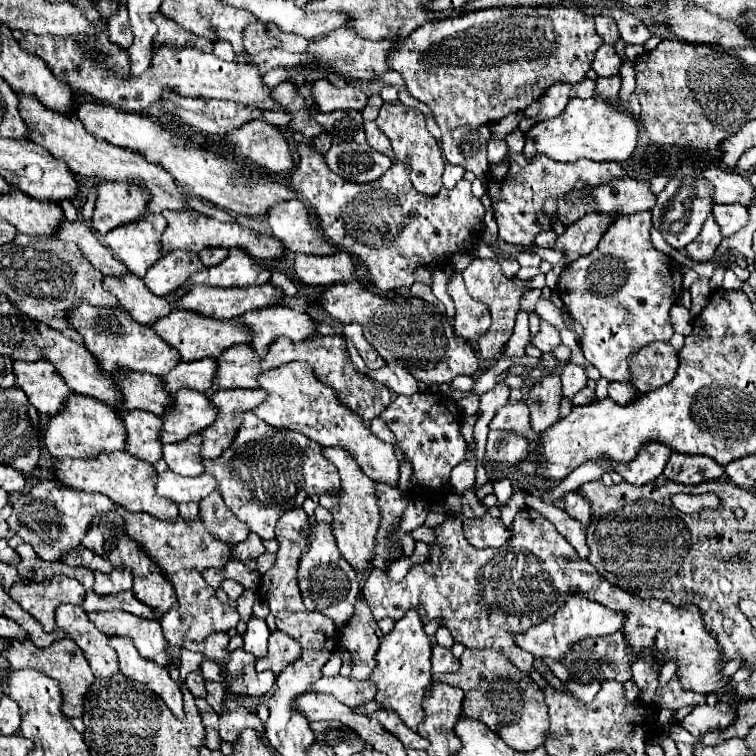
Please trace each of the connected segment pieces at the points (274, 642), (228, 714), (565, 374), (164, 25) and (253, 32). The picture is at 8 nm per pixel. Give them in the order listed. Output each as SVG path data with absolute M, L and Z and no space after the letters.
M275 629L269 637L269 653L257 659L257 671L273 671L277 675L289 663L293 663L297 655L301 655L301 645L283 631Z
M225 699L223 709L219 713L219 735L221 735L221 739L235 743L239 739L241 731L247 727L253 727L263 735L263 723L255 713L247 711L243 705L233 703L231 699Z
M567 363L561 371L561 381L563 381L563 397L573 399L573 395L577 391L581 391L587 383L587 375L585 375L585 367L583 365L575 365L575 363Z
M155 13L153 21L159 27L159 33L153 39L155 45L175 45L175 47L181 45L181 47L187 47L187 45L197 45L197 41L199 41L197 35L185 31L183 27L177 27L171 19L167 19L161 13Z
M257 21L257 23L253 23L253 27L245 29L243 45L245 45L245 51L247 51L249 55L257 55L257 53L261 53L261 51L265 51L265 49L277 47L279 41L267 33L267 25L265 25L265 23Z

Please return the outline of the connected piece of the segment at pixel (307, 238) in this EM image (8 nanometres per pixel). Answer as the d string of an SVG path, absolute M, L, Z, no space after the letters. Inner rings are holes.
M299 199L283 201L271 207L267 223L277 239L293 253L309 253L309 255L331 255L339 253L335 245L331 245L315 217L311 217L305 203Z

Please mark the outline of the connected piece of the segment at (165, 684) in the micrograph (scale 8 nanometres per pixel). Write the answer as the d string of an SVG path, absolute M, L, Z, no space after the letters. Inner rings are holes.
M109 637L109 645L117 651L119 671L125 677L131 677L137 683L147 683L147 687L169 705L177 719L185 717L179 685L169 677L165 667L151 659L143 659L129 637Z

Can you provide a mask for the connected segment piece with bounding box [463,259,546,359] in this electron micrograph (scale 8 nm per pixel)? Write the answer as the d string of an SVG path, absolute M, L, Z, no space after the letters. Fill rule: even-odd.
M473 259L471 265L463 271L463 279L465 279L469 295L475 297L475 299L479 299L481 303L485 303L491 309L493 323L491 323L489 331L483 337L477 339L477 343L479 343L481 355L485 359L493 359L503 349L503 345L509 341L509 337L513 333L515 315L521 309L519 299L525 295L525 287L529 287L529 282L532 282L532 289L544 288L546 286L545 275L540 273L527 281L517 279L517 277L509 279L509 277L503 275L503 271L501 271L501 267L499 267L497 261L493 261L493 259Z

